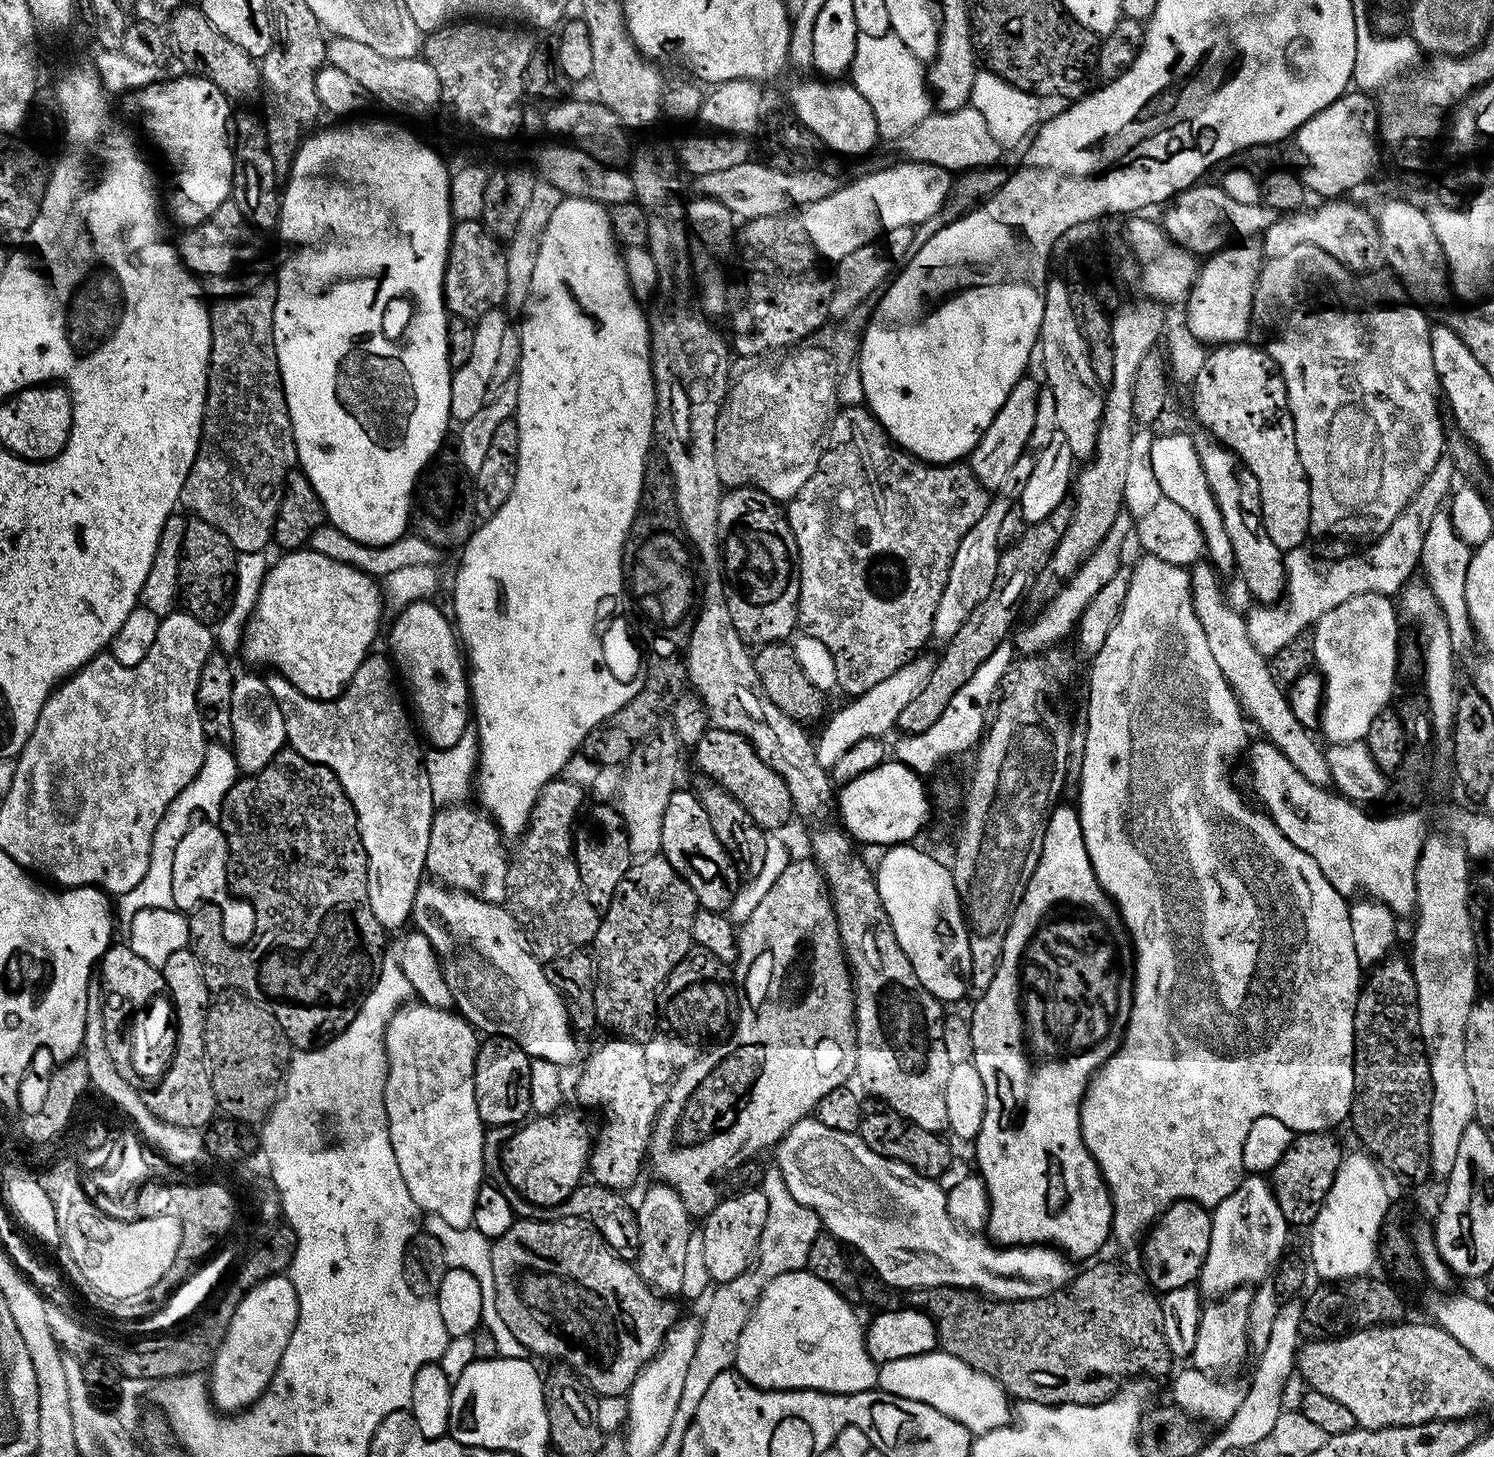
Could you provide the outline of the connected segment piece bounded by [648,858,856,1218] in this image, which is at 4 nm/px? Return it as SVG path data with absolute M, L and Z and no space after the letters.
M805 858L805 860L793 859L786 866L786 870L782 870L782 874L778 874L778 882L774 882L774 886L770 886L770 890L766 890L766 895L762 897L762 902L758 902L758 906L754 906L754 914L750 914L750 918L746 918L739 925L738 928L738 955L736 957L736 963L734 965L734 980L738 985L738 1011L734 1016L734 1027L731 1029L730 1035L723 1042L725 1044L717 1043L715 1046L717 1048L712 1048L709 1052L704 1052L700 1057L697 1058L693 1064L688 1064L677 1071L670 1087L667 1089L668 1097L663 1097L660 1110L656 1113L656 1125L652 1131L652 1137L648 1143L648 1156L650 1157L650 1164L656 1168L661 1168L664 1171L663 1179L667 1183L671 1184L675 1188L676 1192L682 1198L682 1202L686 1206L689 1216L693 1218L703 1218L708 1216L716 1208L716 1205L720 1203L722 1199L722 1193L716 1189L716 1179L727 1177L728 1173L732 1172L735 1167L739 1166L744 1160L751 1160L760 1152L763 1148L768 1148L768 1150L775 1149L776 1143L783 1138L787 1132L799 1122L799 1120L805 1119L809 1114L815 1113L816 1103L822 1098L826 1098L826 1094L830 1094L830 1090L835 1088L843 1088L849 1083L848 1079L851 1081L853 1079L854 1073L856 1071L856 994L854 991L854 977L848 967L848 962L844 954L844 947L840 941L840 931L838 930L838 922L836 921L836 912L832 909L832 897L828 890L828 885L824 879L823 872L820 871L820 867L816 865L815 860L811 858Z

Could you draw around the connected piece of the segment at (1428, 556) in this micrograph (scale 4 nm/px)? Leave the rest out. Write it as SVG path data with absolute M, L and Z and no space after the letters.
M1451 511L1436 512L1424 535L1420 563L1422 572L1424 570L1428 575L1426 583L1440 603L1440 611L1444 613L1450 630L1452 646L1457 653L1466 651L1471 644L1474 644L1470 610L1466 606L1466 570L1470 566L1471 557L1472 548L1466 542L1462 542L1462 538L1458 538L1458 534L1454 530Z

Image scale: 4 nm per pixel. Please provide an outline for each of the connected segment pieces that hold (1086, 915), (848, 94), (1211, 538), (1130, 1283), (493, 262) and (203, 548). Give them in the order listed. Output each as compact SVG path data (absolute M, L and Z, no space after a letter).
M1060 806L1053 807L1052 816L1048 820L1048 829L1044 835L1042 842L1042 854L1040 855L1040 864L1034 870L1032 876L1027 877L1026 883L1023 885L1022 891L1019 893L1018 899L1015 903L1016 909L1012 915L1010 926L1004 935L1004 945L1002 946L1002 958L998 962L998 970L994 974L994 982L990 982L990 986L979 997L980 1000L976 1004L976 1009L970 1013L970 1023L972 1027L973 1036L973 1054L971 1063L976 1065L978 1070L978 1078L982 1078L982 1086L984 1087L984 1117L982 1118L982 1126L978 1130L974 1141L976 1147L976 1164L978 1167L978 1175L984 1179L984 1185L988 1191L988 1201L990 1202L990 1210L988 1211L988 1226L986 1229L987 1235L991 1237L997 1245L1000 1246L1051 1246L1065 1254L1067 1254L1073 1261L1079 1262L1084 1260L1087 1256L1092 1256L1104 1243L1109 1243L1112 1235L1112 1195L1108 1192L1108 1185L1104 1183L1104 1176L1100 1172L1100 1168L1096 1165L1094 1159L1088 1152L1088 1147L1084 1145L1084 1139L1080 1133L1080 1103L1084 1100L1084 1092L1088 1088L1093 1076L1099 1072L1101 1066L1106 1063L1108 1059L1113 1056L1117 1050L1120 1049L1120 1042L1124 1039L1124 1027L1128 1025L1130 1018L1130 1010L1132 1009L1132 985L1134 983L1134 953L1132 945L1129 941L1127 932L1124 931L1124 924L1120 921L1120 914L1116 911L1116 905L1112 903L1112 899L1104 893L1102 886L1098 882L1098 878L1092 869L1090 858L1086 854L1086 842L1082 838L1082 826L1080 825L1080 814L1075 807L1060 808Z
M815 79L804 80L793 86L792 108L796 111L795 119L813 132L829 153L840 158L866 155L875 146L876 140L881 139L874 110L870 110L870 102L866 102L866 98L862 98L862 94L858 94L858 90L850 82Z
M1184 430L1157 435L1151 447L1151 465L1161 486L1163 499L1182 506L1182 510L1198 522L1204 539L1204 551L1212 567L1220 574L1231 573L1236 566L1234 546L1230 546L1230 538L1226 538L1220 511L1212 497L1210 482L1206 482L1206 474L1202 474L1202 462L1198 458L1198 450L1194 450L1191 435Z
M1096 1264L1093 1268L1086 1269L1085 1272L1077 1271L1073 1275L1072 1281L1066 1286L1062 1286L1045 1296L1030 1298L1029 1300L993 1300L981 1298L975 1291L966 1288L943 1287L909 1291L907 1303L931 1316L932 1321L936 1324L936 1339L943 1351L949 1352L954 1358L962 1358L962 1362L966 1362L974 1370L997 1380L1009 1397L1029 1404L1101 1404L1109 1400L1111 1396L1116 1395L1125 1383L1133 1378L1164 1375L1167 1377L1173 1371L1174 1357L1172 1351L1166 1346L1164 1332L1160 1329L1162 1322L1160 1301L1147 1279L1139 1271L1136 1272L1131 1272L1128 1268L1119 1268L1116 1264Z
M456 220L452 230L452 241L448 247L448 261L444 271L444 306L453 316L477 321L482 314L501 307L507 301L505 245L497 240L488 227L477 220Z
M186 519L186 534L182 534L182 550L178 562L179 599L183 611L205 622L215 622L227 612L236 589L236 547L210 522Z

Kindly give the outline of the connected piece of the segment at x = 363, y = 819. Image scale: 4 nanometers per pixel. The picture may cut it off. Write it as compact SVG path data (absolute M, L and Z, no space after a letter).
M370 654L364 659L364 664L356 671L344 693L335 700L310 698L279 674L269 675L267 681L270 694L274 694L282 710L282 718L286 722L287 743L298 754L302 754L302 758L315 764L324 764L335 772L342 790L350 798L368 859L370 910L374 910L374 918L378 918L385 930L392 930L402 927L404 923L407 925L412 919L414 898L426 876L430 826L438 807L431 798L430 783L424 765L426 752L424 748L420 749L422 740L414 727L413 717L405 701L404 704L400 701L401 689L398 687L393 665L387 655L376 655Z

